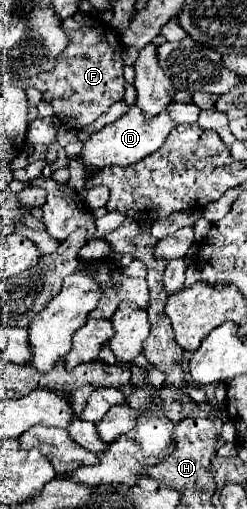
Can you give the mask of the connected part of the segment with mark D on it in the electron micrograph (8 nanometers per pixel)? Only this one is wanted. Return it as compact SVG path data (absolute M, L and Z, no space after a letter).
M132 105L130 111L126 115L122 115L116 123L110 123L106 127L102 127L100 131L94 131L84 141L84 147L82 147L82 153L78 155L78 161L88 171L98 171L98 169L112 167L112 165L118 165L118 167L134 165L140 159L144 159L150 153L154 153L164 143L164 139L168 137L172 127L174 127L174 121L168 117L166 111L162 111L152 121L144 121L140 109Z

